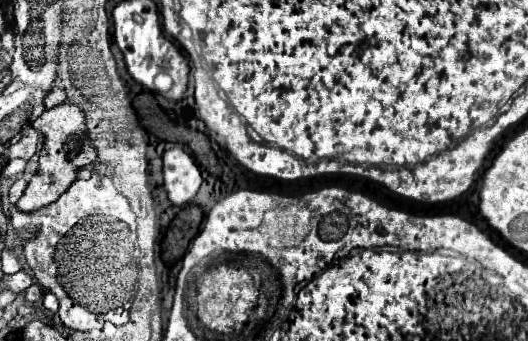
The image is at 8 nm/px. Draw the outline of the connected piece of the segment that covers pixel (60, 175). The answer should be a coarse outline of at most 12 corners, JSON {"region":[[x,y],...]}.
{"region":[[71,102],[45,110],[31,126],[45,136],[39,170],[17,208],[55,202],[97,156],[65,156],[65,136],[85,128]]}

